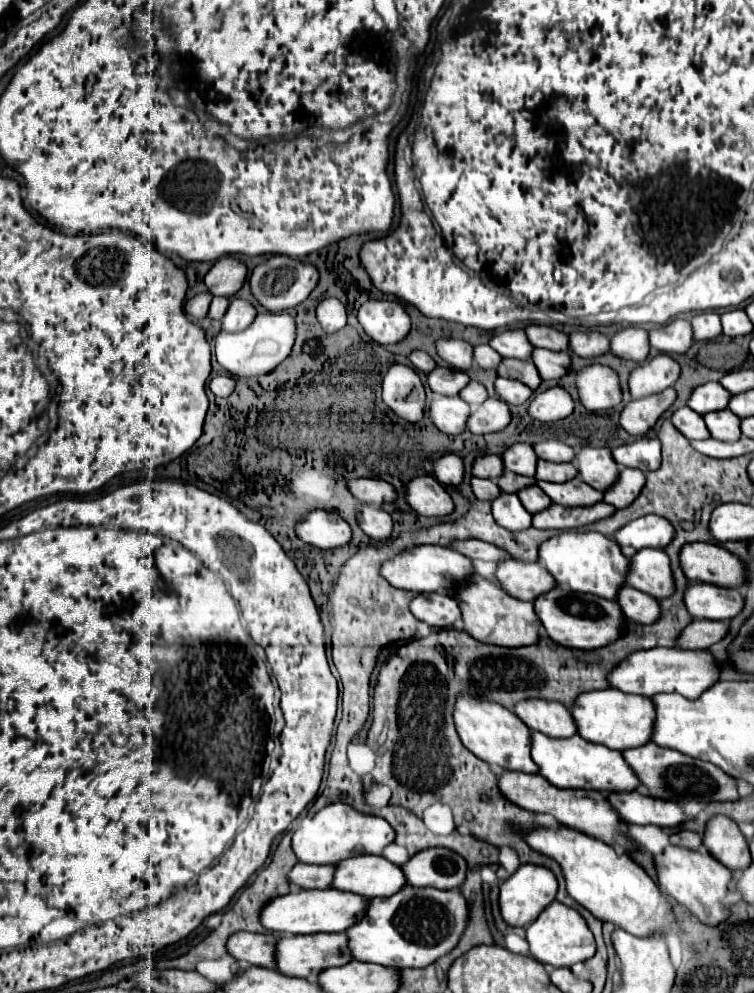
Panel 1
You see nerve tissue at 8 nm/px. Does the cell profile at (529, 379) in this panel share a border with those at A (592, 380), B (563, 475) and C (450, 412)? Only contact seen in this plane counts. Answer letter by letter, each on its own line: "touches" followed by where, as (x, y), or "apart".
A: apart
B: apart
C: apart

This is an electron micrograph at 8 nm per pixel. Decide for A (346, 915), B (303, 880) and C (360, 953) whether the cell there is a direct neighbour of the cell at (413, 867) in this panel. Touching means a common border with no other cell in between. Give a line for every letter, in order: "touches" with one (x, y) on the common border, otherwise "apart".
A: apart
B: apart
C: touches (432, 886)

